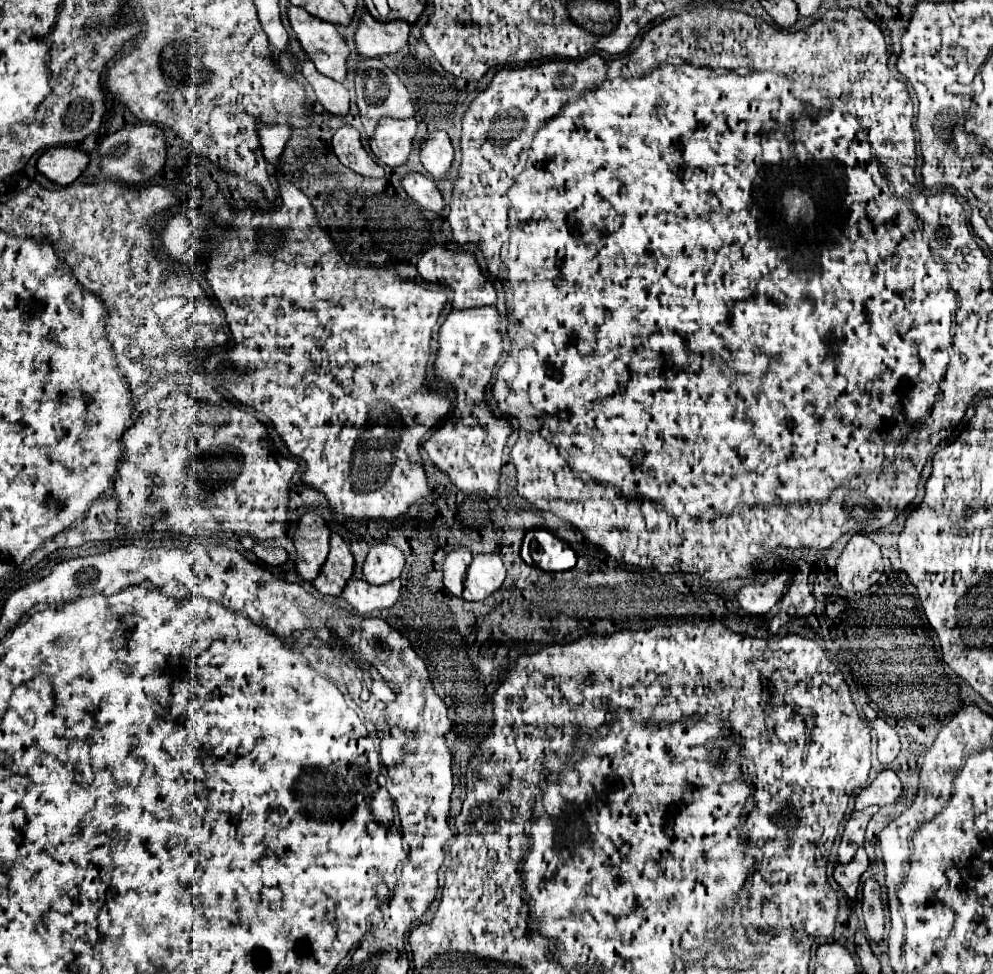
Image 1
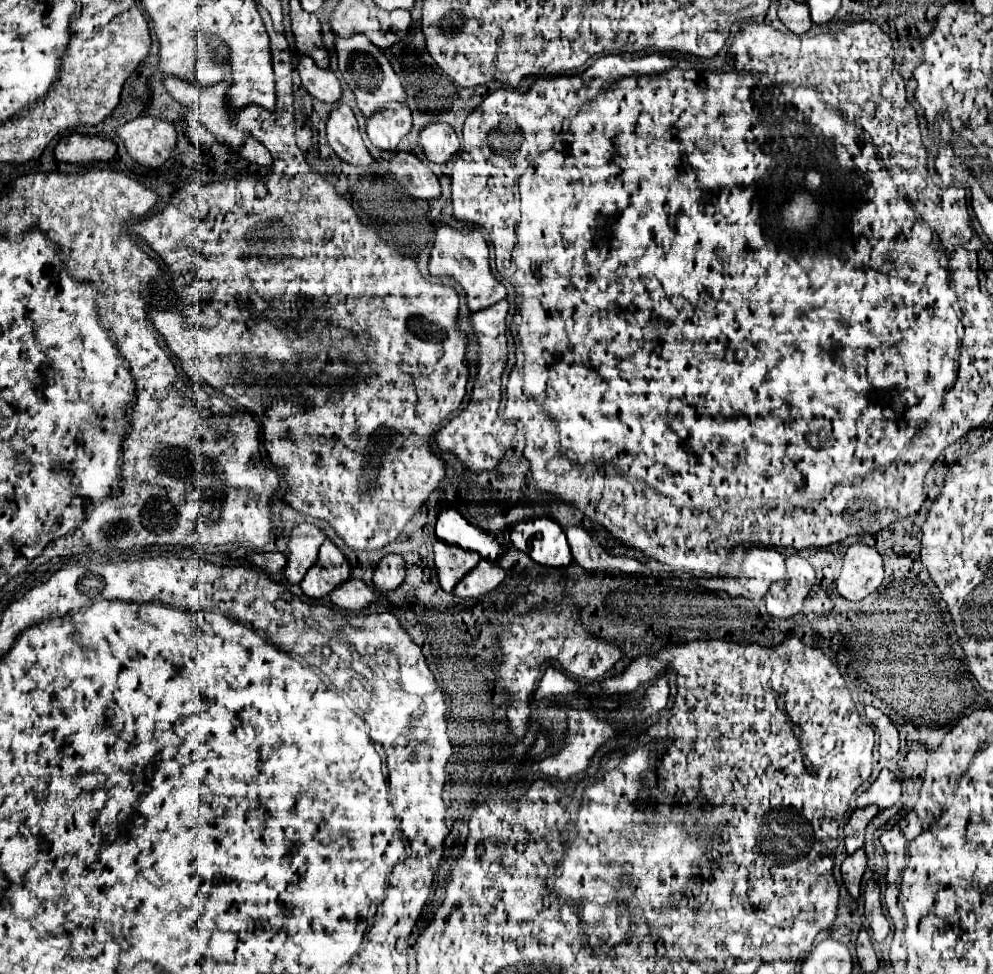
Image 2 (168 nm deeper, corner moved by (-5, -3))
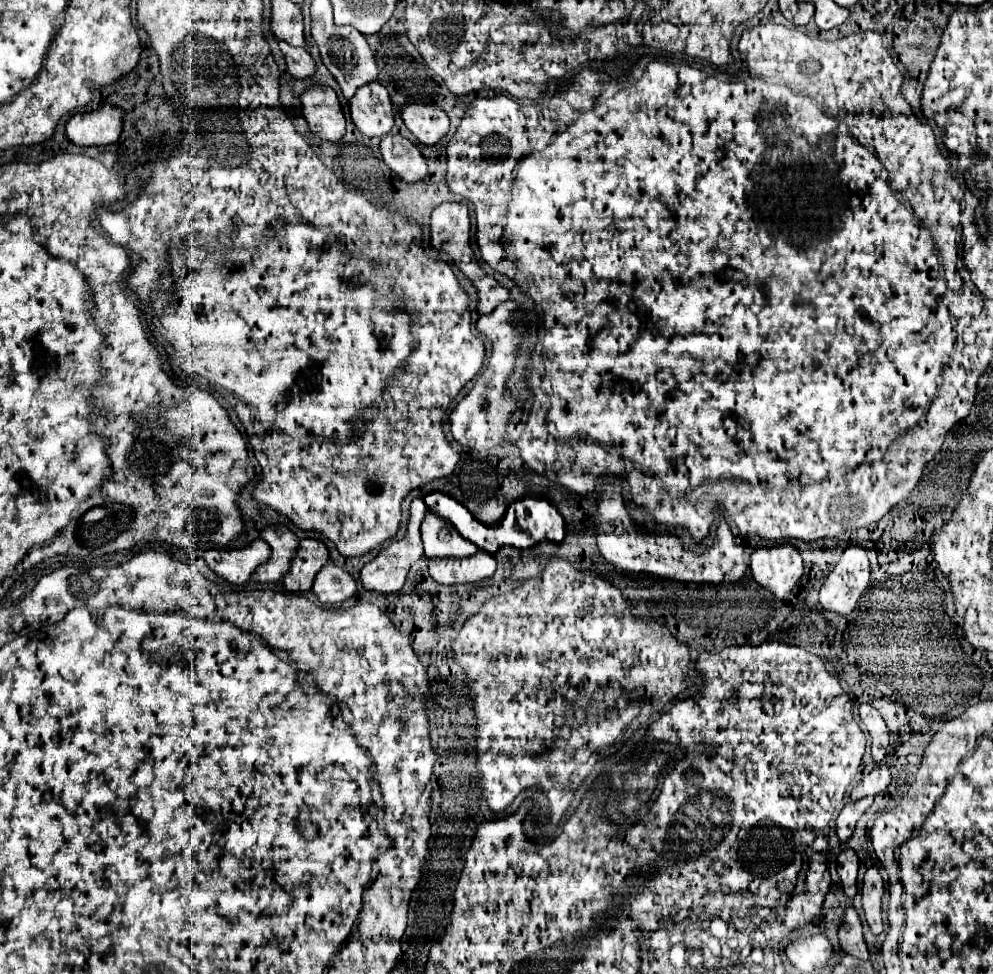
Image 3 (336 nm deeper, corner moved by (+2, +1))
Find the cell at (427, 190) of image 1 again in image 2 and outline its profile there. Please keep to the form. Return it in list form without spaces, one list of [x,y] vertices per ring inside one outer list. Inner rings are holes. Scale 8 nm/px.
[[[395,152],[389,160],[389,170],[393,178],[413,196],[413,198],[439,198],[441,186],[431,168],[419,160],[413,152]]]

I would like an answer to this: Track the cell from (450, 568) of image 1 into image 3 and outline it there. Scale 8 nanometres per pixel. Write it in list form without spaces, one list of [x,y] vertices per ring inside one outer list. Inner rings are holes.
[[[428,512],[422,522],[422,542],[424,542],[424,556],[430,560],[442,558],[468,558],[478,552],[472,542],[460,538],[448,522],[436,518],[436,514]]]

